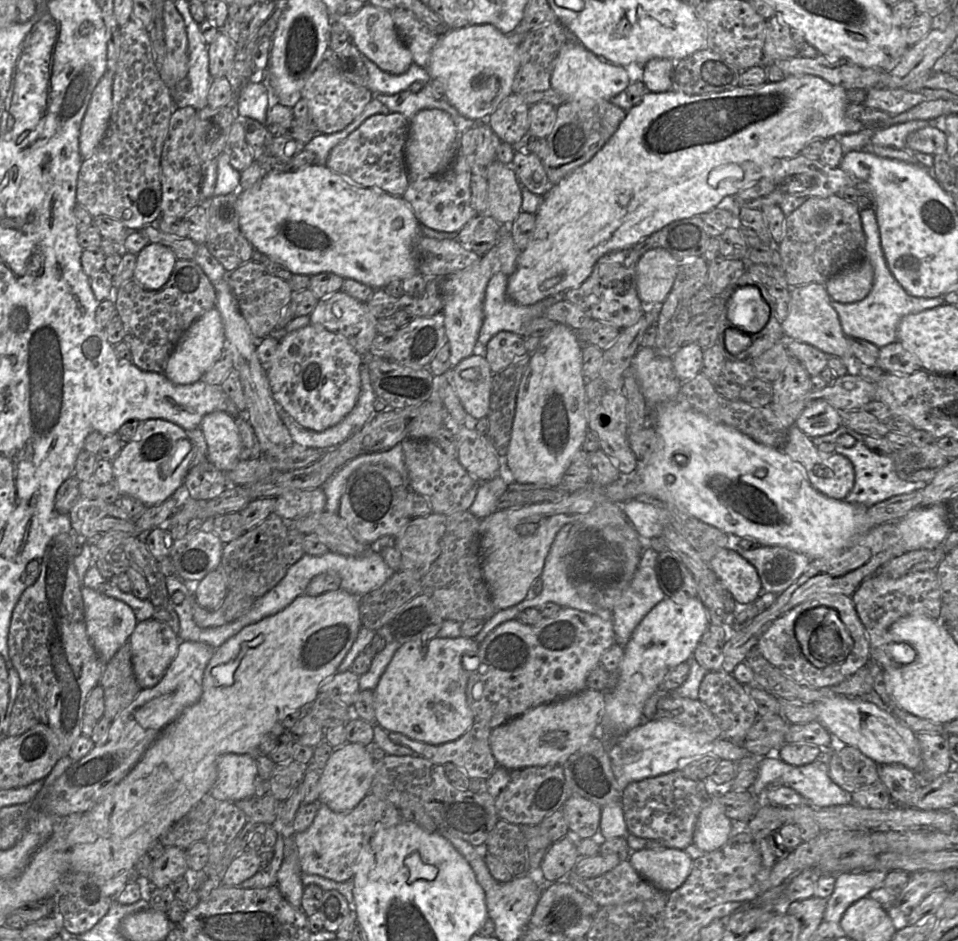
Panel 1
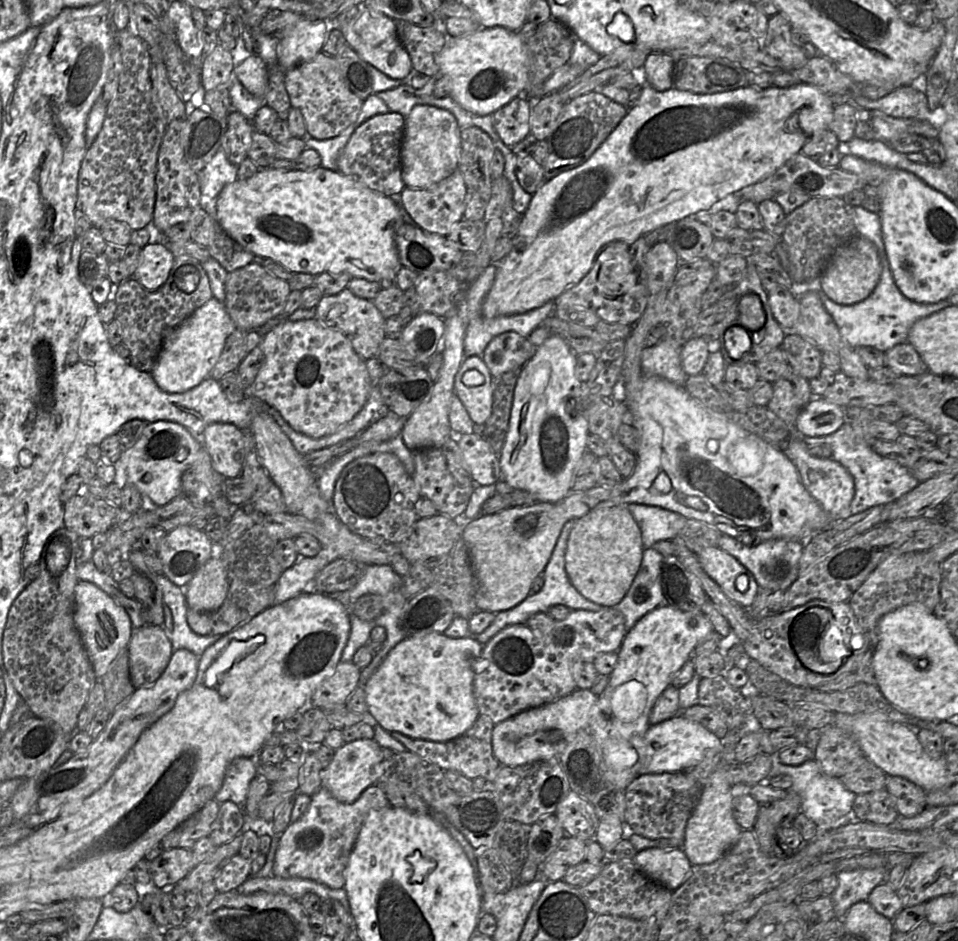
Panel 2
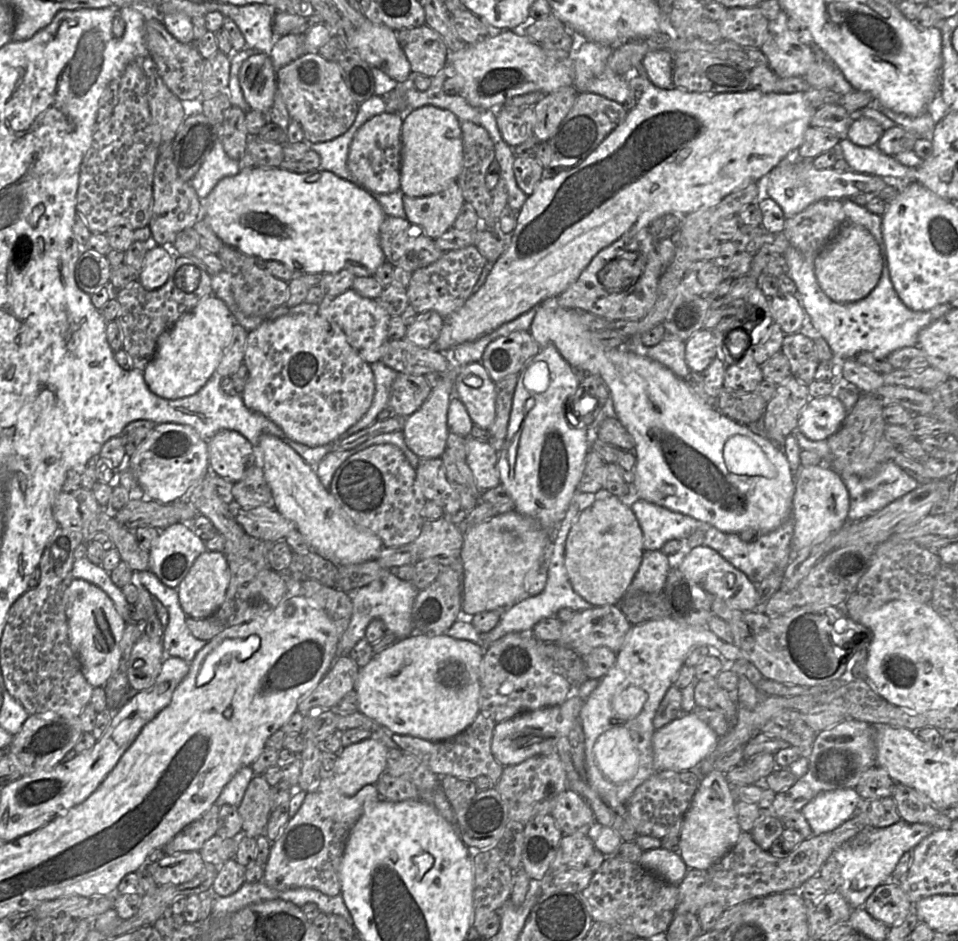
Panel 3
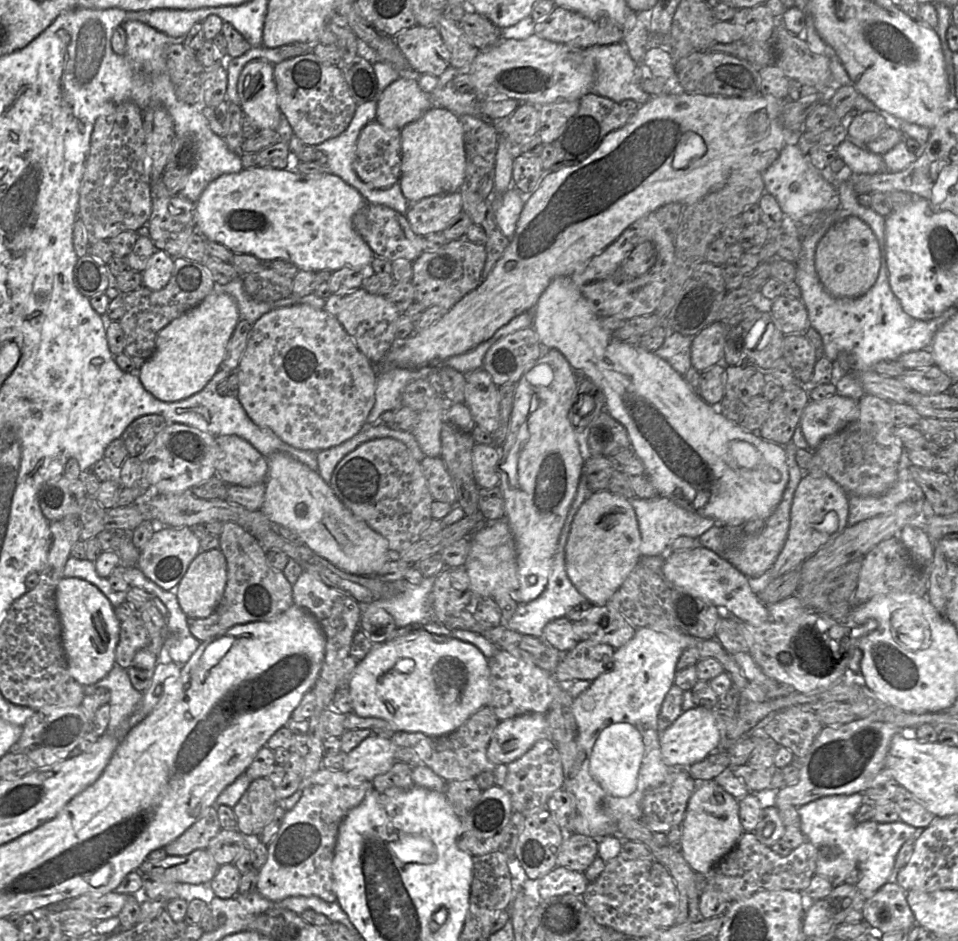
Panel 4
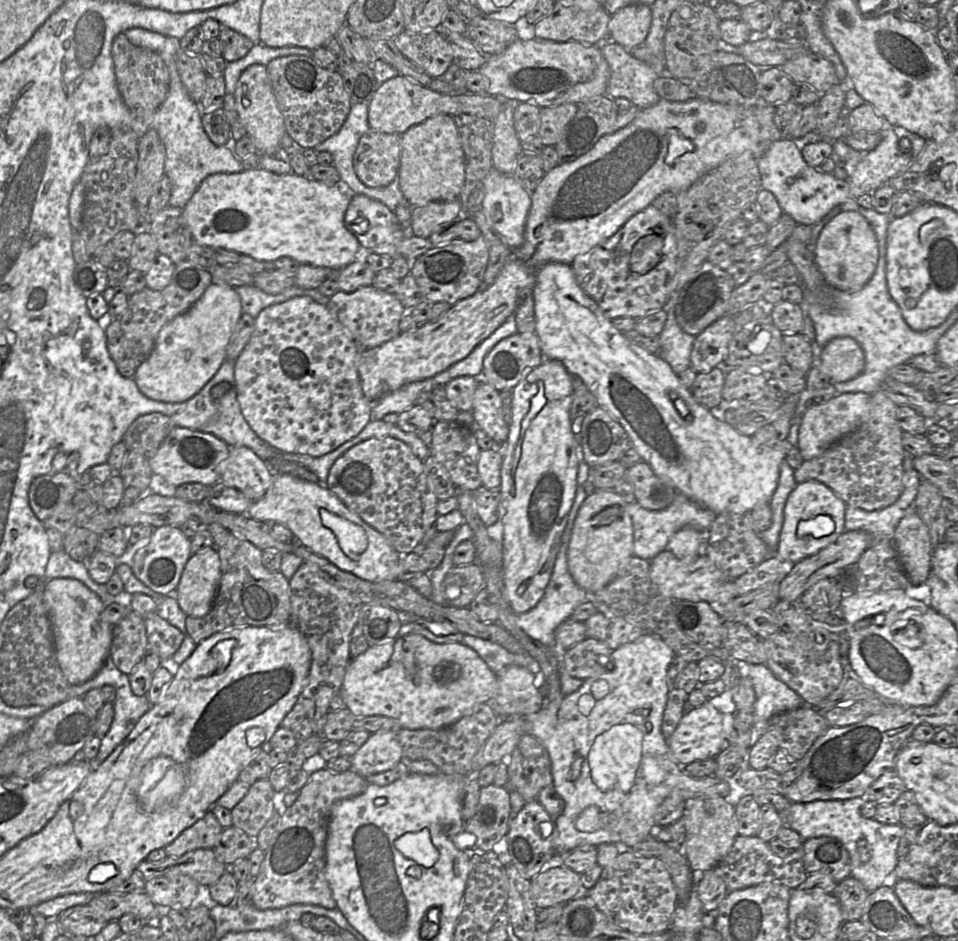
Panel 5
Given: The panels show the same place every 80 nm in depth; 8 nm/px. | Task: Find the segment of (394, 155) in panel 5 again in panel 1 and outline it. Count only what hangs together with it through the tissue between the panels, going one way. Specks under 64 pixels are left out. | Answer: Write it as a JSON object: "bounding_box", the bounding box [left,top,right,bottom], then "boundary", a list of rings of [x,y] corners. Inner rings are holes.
{"bounding_box":[326,113,409,197],"boundary":[[[401,113],[375,114],[367,118],[329,153],[326,166],[365,187],[379,188],[402,197],[409,185],[405,162],[405,144],[409,120]]]}

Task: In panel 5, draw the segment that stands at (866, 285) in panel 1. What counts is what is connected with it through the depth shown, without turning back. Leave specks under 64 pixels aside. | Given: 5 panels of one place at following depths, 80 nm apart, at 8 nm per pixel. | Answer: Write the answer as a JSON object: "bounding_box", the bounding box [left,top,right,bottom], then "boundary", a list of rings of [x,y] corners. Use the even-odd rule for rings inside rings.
{"bounding_box":[814,211,879,292],"boundary":[[[842,211],[822,228],[814,247],[815,263],[826,283],[836,289],[854,292],[873,276],[879,257],[877,238],[869,222],[858,212]]]}

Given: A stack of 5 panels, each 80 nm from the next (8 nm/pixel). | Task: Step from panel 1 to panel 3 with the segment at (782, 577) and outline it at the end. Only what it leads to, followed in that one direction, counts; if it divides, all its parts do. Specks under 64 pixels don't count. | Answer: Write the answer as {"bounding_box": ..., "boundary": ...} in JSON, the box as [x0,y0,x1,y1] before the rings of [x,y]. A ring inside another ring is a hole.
{"bounding_box":[703,517,793,584],"boundary":[[[790,517],[778,528],[761,534],[754,542],[745,542],[737,533],[722,532],[710,526],[705,531],[703,545],[717,551],[730,564],[746,574],[753,583],[758,584],[773,571],[785,569],[791,561],[793,531],[793,519]]]}

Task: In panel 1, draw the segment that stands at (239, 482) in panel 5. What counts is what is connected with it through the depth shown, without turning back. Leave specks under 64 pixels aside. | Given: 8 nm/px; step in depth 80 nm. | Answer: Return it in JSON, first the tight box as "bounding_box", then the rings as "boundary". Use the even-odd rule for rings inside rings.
{"bounding_box":[200,411,243,472],"boundary":[[[213,411],[202,418],[200,429],[207,444],[209,461],[223,472],[234,469],[243,452],[237,419],[225,411]]]}

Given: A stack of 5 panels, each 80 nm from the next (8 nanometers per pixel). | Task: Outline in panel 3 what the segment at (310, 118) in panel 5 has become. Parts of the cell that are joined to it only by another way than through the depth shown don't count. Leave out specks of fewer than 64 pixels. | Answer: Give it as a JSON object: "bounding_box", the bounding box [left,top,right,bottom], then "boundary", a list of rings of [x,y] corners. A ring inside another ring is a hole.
{"bounding_box":[277,53,359,143],"boundary":[[[305,53],[282,67],[277,73],[277,89],[282,95],[291,120],[299,122],[304,137],[312,143],[333,140],[349,130],[358,114],[359,104],[353,99],[337,62],[324,59],[318,53]]]}

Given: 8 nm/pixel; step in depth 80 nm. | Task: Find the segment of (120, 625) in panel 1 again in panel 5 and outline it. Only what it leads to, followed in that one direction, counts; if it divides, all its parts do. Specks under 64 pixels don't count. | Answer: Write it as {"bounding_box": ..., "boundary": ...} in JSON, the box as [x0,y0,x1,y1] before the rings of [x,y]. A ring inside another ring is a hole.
{"bounding_box":[43,578,112,684],"boundary":[[[71,578],[46,580],[43,596],[59,666],[69,684],[84,683],[101,669],[110,655],[112,626],[103,619],[105,605],[82,582]]]}

